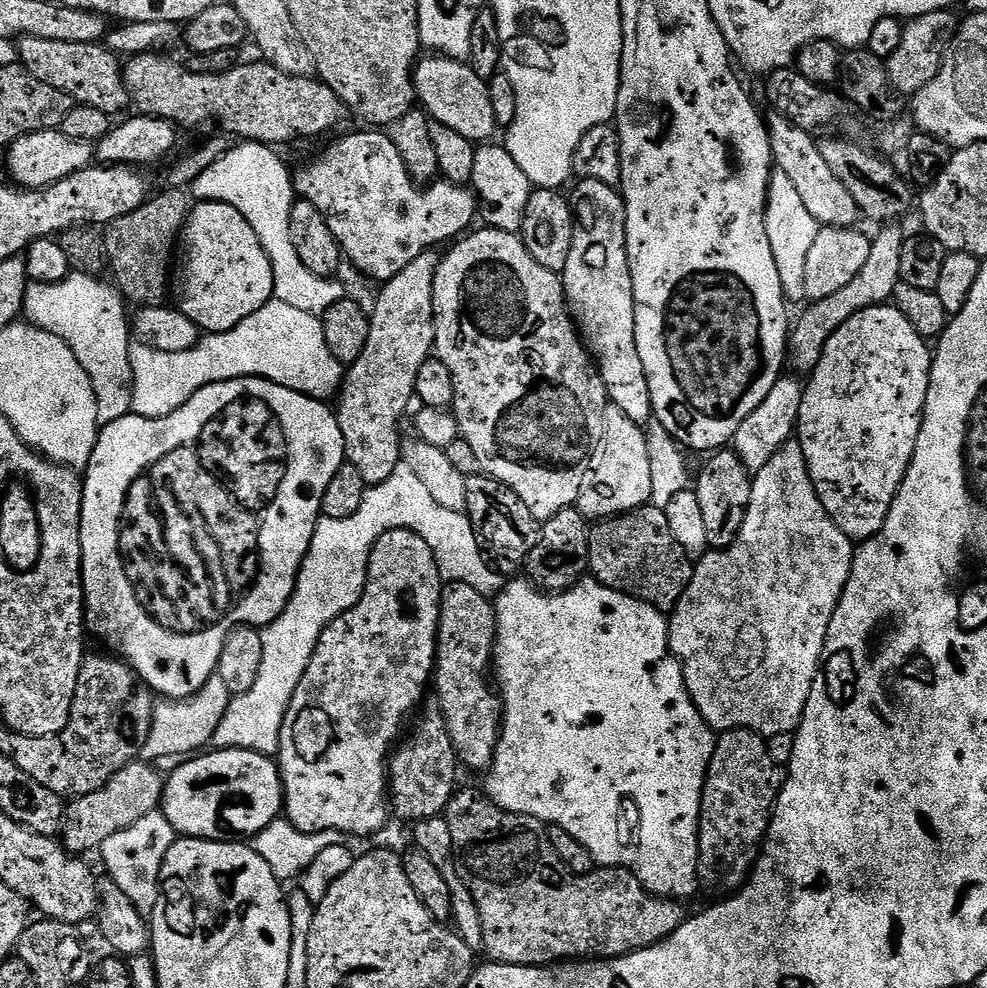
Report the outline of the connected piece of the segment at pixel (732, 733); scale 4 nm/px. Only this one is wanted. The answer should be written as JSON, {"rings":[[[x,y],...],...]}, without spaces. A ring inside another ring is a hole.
{"rings":[[[731,728],[729,732],[719,733],[700,803],[700,853],[696,874],[703,887],[705,884],[716,892],[724,892],[720,894],[732,894],[748,883],[760,849],[764,847],[764,838],[768,834],[768,824],[772,820],[772,811],[776,809],[781,787],[782,768],[774,762],[774,758],[770,758],[765,737],[751,732],[749,728]]]}

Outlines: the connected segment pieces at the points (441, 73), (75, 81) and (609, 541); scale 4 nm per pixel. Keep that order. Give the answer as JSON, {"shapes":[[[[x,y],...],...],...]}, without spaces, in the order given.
{"shapes":[[[[428,54],[417,63],[414,75],[416,99],[432,120],[442,122],[442,126],[450,126],[450,130],[473,142],[491,141],[488,139],[498,132],[488,81],[478,78],[471,64],[451,60],[449,56]]],[[[22,36],[18,40],[19,63],[30,74],[42,78],[46,86],[62,90],[76,104],[94,106],[109,114],[117,114],[129,107],[128,91],[124,81],[124,70],[116,53],[103,43],[50,42],[50,38]]],[[[645,506],[593,523],[588,543],[588,570],[591,579],[610,590],[638,598],[659,612],[668,614],[688,589],[694,567],[693,557],[678,546],[666,522],[663,508]]]]}

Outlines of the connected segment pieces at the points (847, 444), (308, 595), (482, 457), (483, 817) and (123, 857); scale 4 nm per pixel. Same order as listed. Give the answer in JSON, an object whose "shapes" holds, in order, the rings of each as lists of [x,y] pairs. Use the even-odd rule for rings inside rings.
{"shapes":[[[[895,306],[867,308],[858,314],[854,314],[854,318],[846,321],[829,338],[822,350],[822,358],[818,362],[818,366],[810,373],[804,384],[804,397],[802,398],[802,406],[798,414],[795,435],[802,446],[802,454],[806,458],[808,473],[814,482],[814,490],[818,494],[822,506],[828,511],[830,518],[838,526],[838,530],[842,530],[842,534],[846,534],[849,540],[853,542],[868,540],[874,534],[878,534],[878,530],[882,530],[884,519],[888,517],[890,506],[906,478],[906,470],[914,458],[914,446],[918,442],[918,430],[924,417],[926,394],[928,393],[930,374],[932,373],[933,355],[934,352],[930,347],[929,341],[925,337],[920,336],[918,330],[914,330],[914,326],[910,326],[910,322],[906,322],[904,315]]],[[[407,466],[397,469],[397,472],[386,483],[369,487],[363,496],[362,506],[359,507],[358,513],[350,514],[350,518],[326,518],[321,515],[319,522],[316,523],[314,538],[310,542],[310,550],[300,567],[294,594],[286,610],[282,610],[282,614],[278,614],[276,621],[261,631],[262,666],[258,666],[258,678],[254,681],[254,686],[246,690],[246,694],[232,697],[222,722],[218,722],[218,730],[214,730],[212,735],[211,747],[213,749],[241,748],[271,757],[279,753],[282,722],[286,718],[286,710],[294,698],[294,690],[298,690],[298,682],[302,682],[302,674],[306,674],[306,666],[314,654],[314,646],[318,646],[318,638],[322,638],[322,630],[326,630],[326,626],[330,626],[334,618],[338,618],[344,612],[349,612],[362,598],[368,581],[370,554],[372,547],[376,545],[376,539],[383,532],[402,528],[418,534],[432,548],[443,581],[472,586],[478,593],[489,598],[494,598],[504,588],[505,575],[489,564],[486,554],[477,542],[477,536],[467,515],[439,505],[427,491],[427,487],[419,481],[418,476]]],[[[487,226],[481,229],[481,232],[472,230],[463,238],[457,239],[447,249],[449,252],[443,253],[438,270],[434,274],[434,330],[436,331],[434,356],[435,359],[446,362],[446,367],[450,369],[450,374],[454,378],[454,402],[451,411],[460,427],[461,437],[470,443],[483,471],[505,484],[510,490],[514,490],[514,494],[518,494],[518,498],[526,502],[530,514],[534,514],[536,520],[543,522],[575,505],[578,494],[582,490],[582,478],[586,478],[586,470],[590,466],[594,450],[598,442],[602,442],[604,411],[610,402],[608,391],[596,368],[595,360],[584,347],[576,321],[568,311],[563,279],[557,273],[546,270],[546,266],[534,262],[530,250],[526,250],[523,239],[517,233],[503,232]]],[[[479,787],[464,788],[452,793],[450,802],[442,813],[444,820],[450,826],[450,834],[455,838],[456,846],[456,873],[460,876],[460,881],[470,890],[474,902],[478,906],[478,914],[482,918],[482,938],[484,939],[483,955],[488,955],[489,961],[498,964],[517,964],[527,968],[539,968],[541,966],[551,966],[557,962],[579,962],[581,960],[615,960],[618,956],[628,956],[632,952],[637,952],[643,948],[649,948],[655,944],[660,944],[678,930],[686,919],[685,905],[679,900],[669,900],[663,896],[654,896],[647,892],[638,882],[638,878],[633,872],[628,872],[625,868],[605,868],[603,866],[593,867],[593,872],[588,872],[585,876],[579,876],[576,872],[571,872],[564,865],[564,860],[560,857],[560,852],[556,849],[554,841],[548,837],[549,829],[538,818],[533,816],[523,816],[513,812],[503,812],[497,808],[487,795]]],[[[157,810],[146,814],[146,818],[134,822],[134,826],[126,826],[126,830],[118,830],[118,834],[106,838],[98,850],[98,856],[104,859],[104,868],[107,875],[134,902],[141,916],[151,917],[153,910],[159,905],[162,897],[160,894],[160,875],[162,862],[178,839],[174,826],[165,818],[163,811]]]]}

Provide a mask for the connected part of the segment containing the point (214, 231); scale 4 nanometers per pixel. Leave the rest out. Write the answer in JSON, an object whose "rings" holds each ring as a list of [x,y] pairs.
{"rings":[[[205,200],[197,203],[188,213],[174,256],[174,279],[170,284],[170,292],[175,307],[186,314],[186,318],[190,318],[190,322],[194,322],[204,334],[234,330],[234,326],[250,318],[250,314],[262,310],[262,306],[273,299],[274,270],[270,266],[270,258],[262,242],[258,242],[258,234],[254,234],[250,222],[246,222],[246,218],[242,218],[234,206],[217,200]]]}

